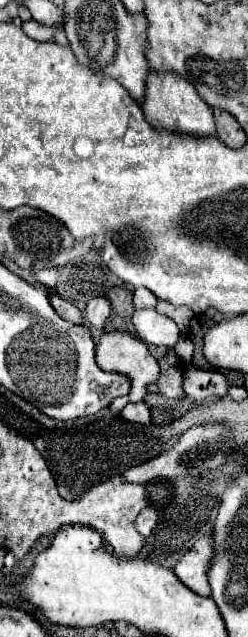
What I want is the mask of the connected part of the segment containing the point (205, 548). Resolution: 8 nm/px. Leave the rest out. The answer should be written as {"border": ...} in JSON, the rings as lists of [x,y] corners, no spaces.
{"border":[[[205,535],[201,537],[193,549],[183,555],[179,559],[179,563],[175,565],[175,575],[181,579],[183,585],[187,585],[193,593],[209,597],[211,595],[211,587],[207,581],[207,569],[211,565],[211,559],[215,557],[215,541],[213,535]]]}

